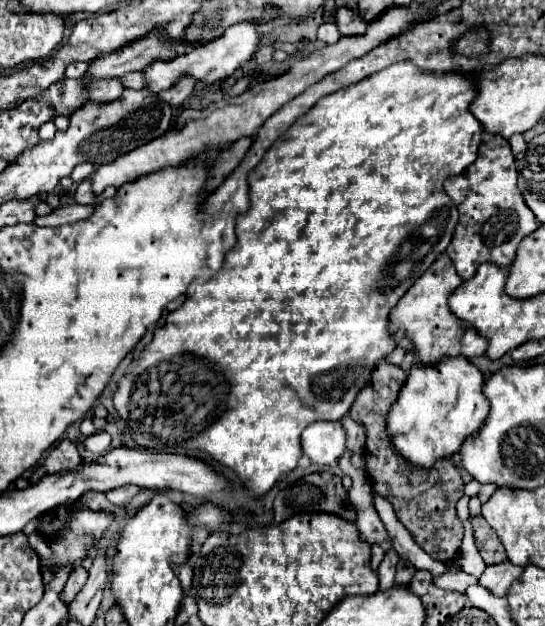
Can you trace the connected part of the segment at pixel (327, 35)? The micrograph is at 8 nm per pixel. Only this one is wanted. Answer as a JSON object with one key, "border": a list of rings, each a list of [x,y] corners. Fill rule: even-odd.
{"border":[[[324,22],[317,30],[317,38],[322,42],[326,42],[326,44],[332,44],[332,42],[338,42],[340,32],[338,32],[334,22]]]}

